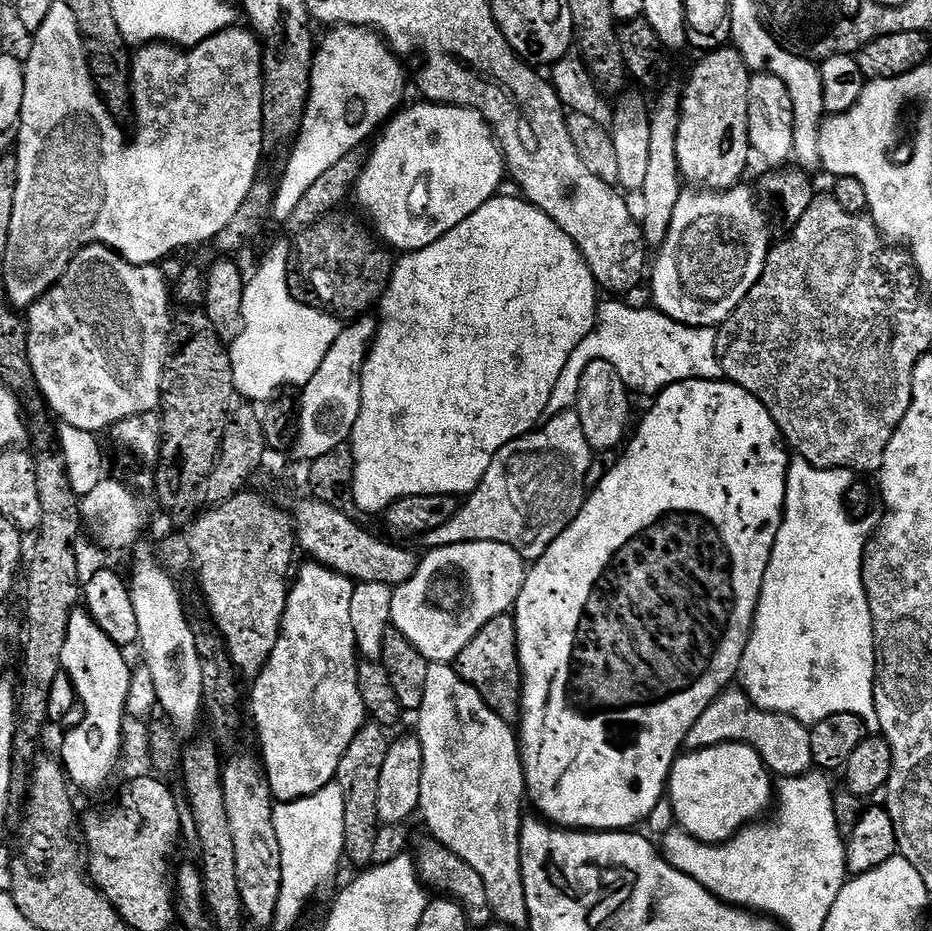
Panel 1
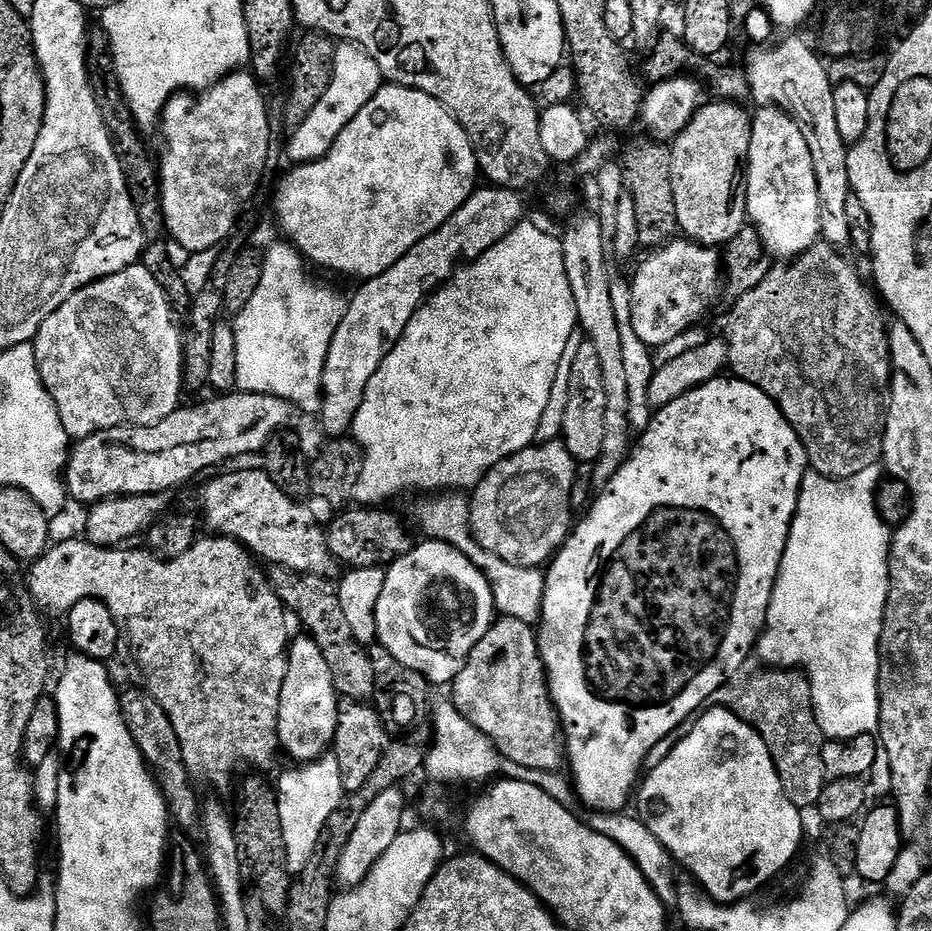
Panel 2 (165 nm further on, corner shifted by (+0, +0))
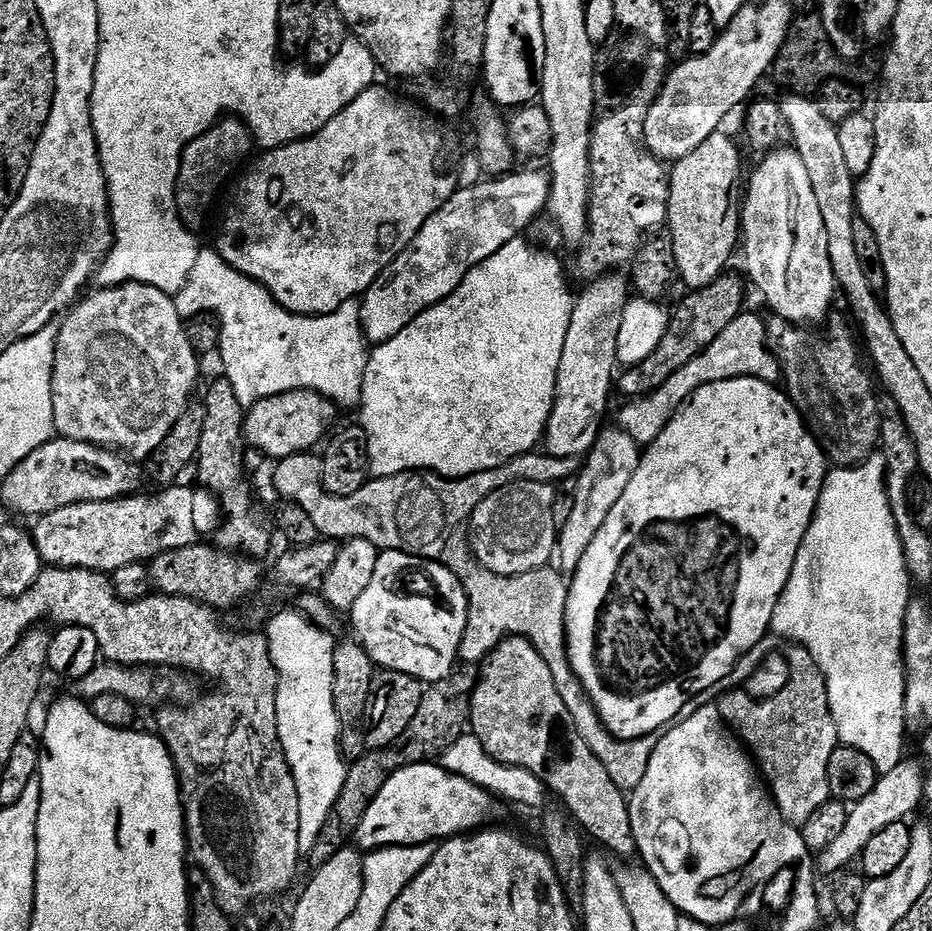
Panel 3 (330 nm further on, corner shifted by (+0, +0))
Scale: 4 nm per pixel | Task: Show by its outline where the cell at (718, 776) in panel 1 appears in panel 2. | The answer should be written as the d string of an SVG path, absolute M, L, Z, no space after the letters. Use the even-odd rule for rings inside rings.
M719 706L709 707L696 722L697 724L652 769L651 767L647 769L646 775L639 781L638 791L634 796L634 808L636 804L637 810L635 811L638 813L639 820L648 827L650 834L654 834L654 838L658 838L658 842L662 842L662 846L666 846L673 861L679 867L681 864L689 872L685 873L708 893L709 898L720 904L734 904L751 897L748 895L758 891L763 884L770 883L795 858L796 851L799 850L800 843L804 840L804 820L800 817L803 815L801 809L796 808L794 802L790 802L790 798L786 798L782 790L782 778L770 758L770 750L766 742L762 742L762 738L749 724L738 719L729 708Z

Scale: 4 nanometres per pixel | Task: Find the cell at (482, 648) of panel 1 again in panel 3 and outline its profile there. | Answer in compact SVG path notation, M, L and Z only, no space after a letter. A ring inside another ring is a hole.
M508 636L479 665L480 677L477 675L472 689L472 711L470 713L470 732L482 742L482 746L498 762L518 766L522 770L530 770L553 797L564 799L563 807L570 813L573 821L589 837L593 836L602 847L620 858L632 858L637 855L634 830L630 826L630 810L625 789L614 786L614 775L582 742L578 730L574 730L574 718L570 718L570 710L566 710L566 702L562 702L558 694L558 686L554 686L554 674L550 674L550 666L546 666L546 658L538 654L531 642L521 636Z

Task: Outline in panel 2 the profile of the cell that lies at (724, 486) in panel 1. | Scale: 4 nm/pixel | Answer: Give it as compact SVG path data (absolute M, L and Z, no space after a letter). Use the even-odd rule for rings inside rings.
M735 378L724 379L711 380L682 394L653 415L648 429L639 433L637 440L640 441L637 444L635 441L624 465L603 485L601 492L604 493L593 502L588 517L571 529L568 539L546 568L544 599L540 601L538 617L540 657L548 674L548 692L560 718L566 768L572 771L571 783L579 803L584 803L592 812L619 812L627 809L627 804L629 807L630 797L645 767L644 759L687 716L695 717L728 678L749 663L768 617L782 554L786 550L792 519L796 516L800 487L810 465L798 434L790 422L786 422L776 403L762 394L758 386L750 386L746 381Z

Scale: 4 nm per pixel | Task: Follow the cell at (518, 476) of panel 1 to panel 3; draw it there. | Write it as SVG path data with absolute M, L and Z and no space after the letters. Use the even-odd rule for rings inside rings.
M519 480L516 484L494 490L494 494L490 494L472 512L470 547L476 561L495 576L517 576L547 569L551 560L553 563L558 548L558 529L552 520L552 503L556 494L557 489L553 485L529 480Z

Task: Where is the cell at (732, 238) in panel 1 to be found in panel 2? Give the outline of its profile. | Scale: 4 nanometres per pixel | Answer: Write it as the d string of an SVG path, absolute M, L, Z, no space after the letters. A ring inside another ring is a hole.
M673 238L648 254L641 262L636 276L631 277L631 284L634 331L650 349L657 350L693 326L699 325L704 311L715 302L716 295L721 295L722 256L715 248L705 248L703 244L695 244L687 238Z

